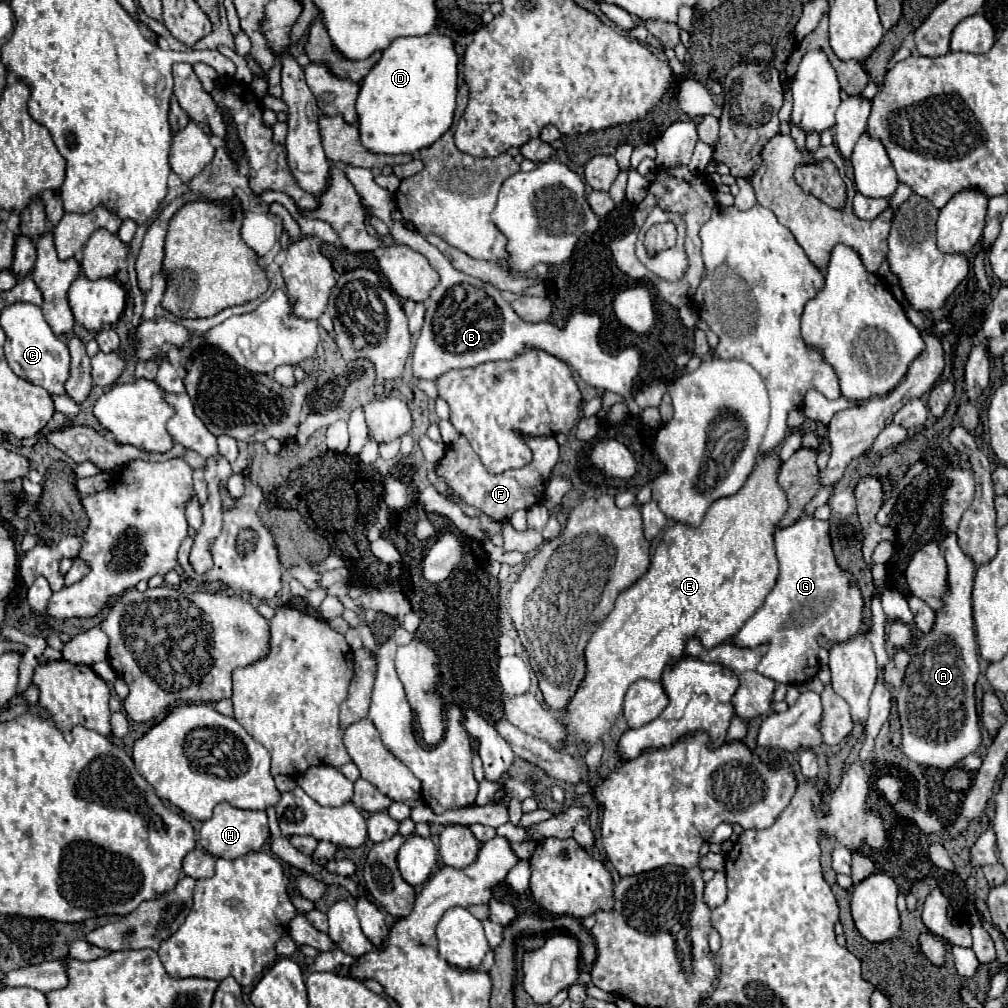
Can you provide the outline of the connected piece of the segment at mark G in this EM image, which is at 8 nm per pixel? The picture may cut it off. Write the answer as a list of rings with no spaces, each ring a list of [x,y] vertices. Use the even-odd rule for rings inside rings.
[[[806,516],[788,528],[778,528],[774,532],[774,544],[780,562],[778,582],[764,606],[746,620],[732,642],[746,648],[768,642],[770,648],[758,664],[758,672],[782,684],[800,684],[814,678],[818,672],[820,634],[836,642],[850,640],[858,634],[864,598],[856,576],[842,570],[836,562],[828,520]]]

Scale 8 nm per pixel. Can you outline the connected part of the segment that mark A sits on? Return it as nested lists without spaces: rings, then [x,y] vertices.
[[[954,534],[944,538],[942,552],[948,562],[948,594],[944,596],[944,608],[936,612],[932,632],[916,642],[914,658],[906,670],[896,702],[902,720],[902,752],[918,764],[946,770],[972,754],[982,738],[974,702],[978,654],[972,620],[972,582],[976,566],[960,550]]]

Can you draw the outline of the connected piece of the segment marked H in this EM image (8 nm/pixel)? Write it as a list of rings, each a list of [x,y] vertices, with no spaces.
[[[222,802],[214,808],[214,814],[210,820],[206,820],[198,832],[198,840],[202,844],[202,848],[206,852],[210,852],[216,858],[226,858],[226,860],[234,860],[238,856],[244,856],[248,852],[256,852],[264,846],[264,842],[268,840],[270,832],[268,832],[268,820],[266,820],[266,812],[258,812],[258,810],[242,810],[242,808],[234,808],[228,802]]]

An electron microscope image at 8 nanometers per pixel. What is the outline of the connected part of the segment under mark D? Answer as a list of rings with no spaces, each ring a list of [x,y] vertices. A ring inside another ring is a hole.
[[[424,34],[424,36],[406,36],[396,38],[386,50],[382,50],[382,58],[368,72],[368,76],[360,84],[360,94],[356,102],[358,124],[362,144],[376,154],[416,154],[418,150],[434,144],[450,126],[456,108],[456,92],[458,92],[458,54],[454,50],[454,42],[442,34]]]

